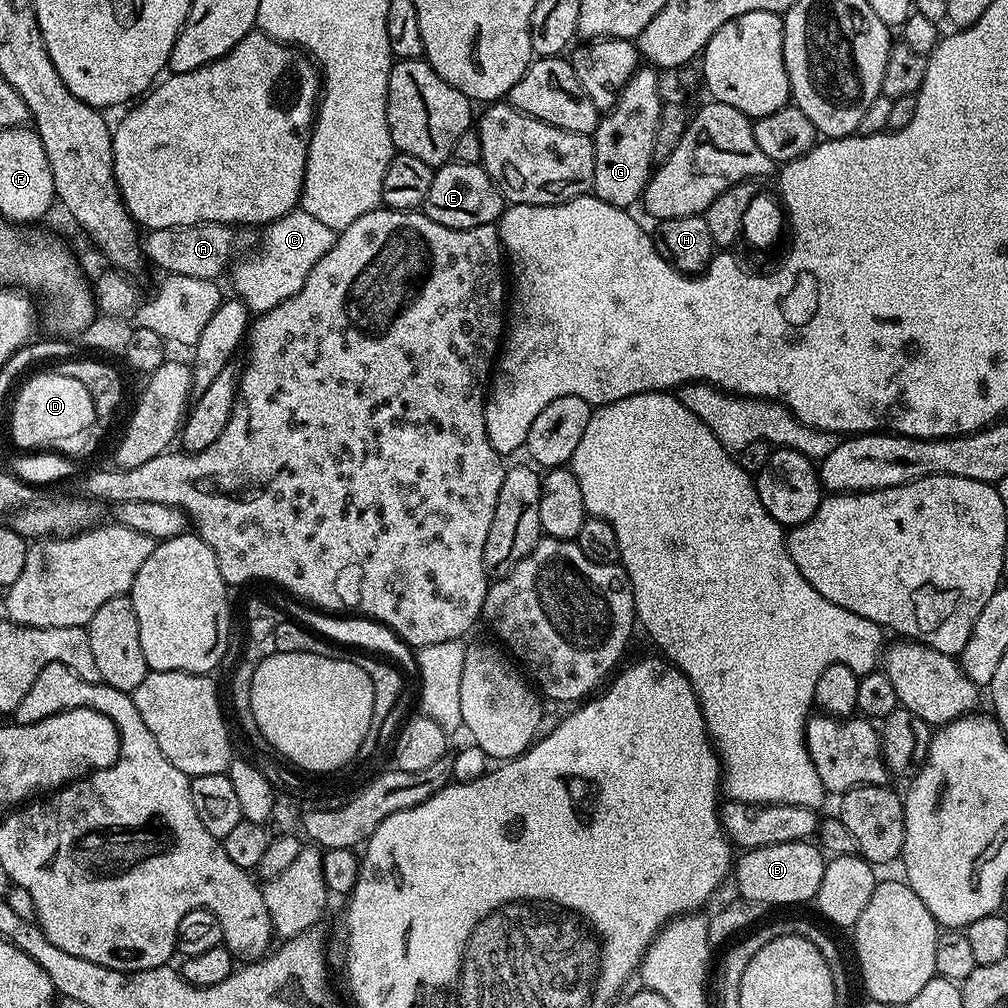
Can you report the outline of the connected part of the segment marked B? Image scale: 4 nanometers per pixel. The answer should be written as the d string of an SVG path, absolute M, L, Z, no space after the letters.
M799 840L798 842L782 842L778 846L762 846L750 848L739 853L734 864L734 880L736 876L736 888L739 899L753 900L765 906L771 904L804 904L815 901L818 894L818 886L822 886L822 874L826 856L815 843Z

